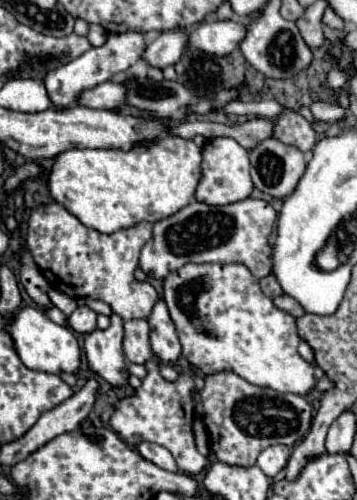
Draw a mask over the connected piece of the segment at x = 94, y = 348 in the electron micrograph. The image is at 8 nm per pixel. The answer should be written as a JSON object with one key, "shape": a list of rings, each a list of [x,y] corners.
{"shape":[[[111,315],[111,325],[105,331],[85,335],[85,355],[89,369],[103,377],[113,387],[129,385],[127,359],[123,355],[123,319]]]}

